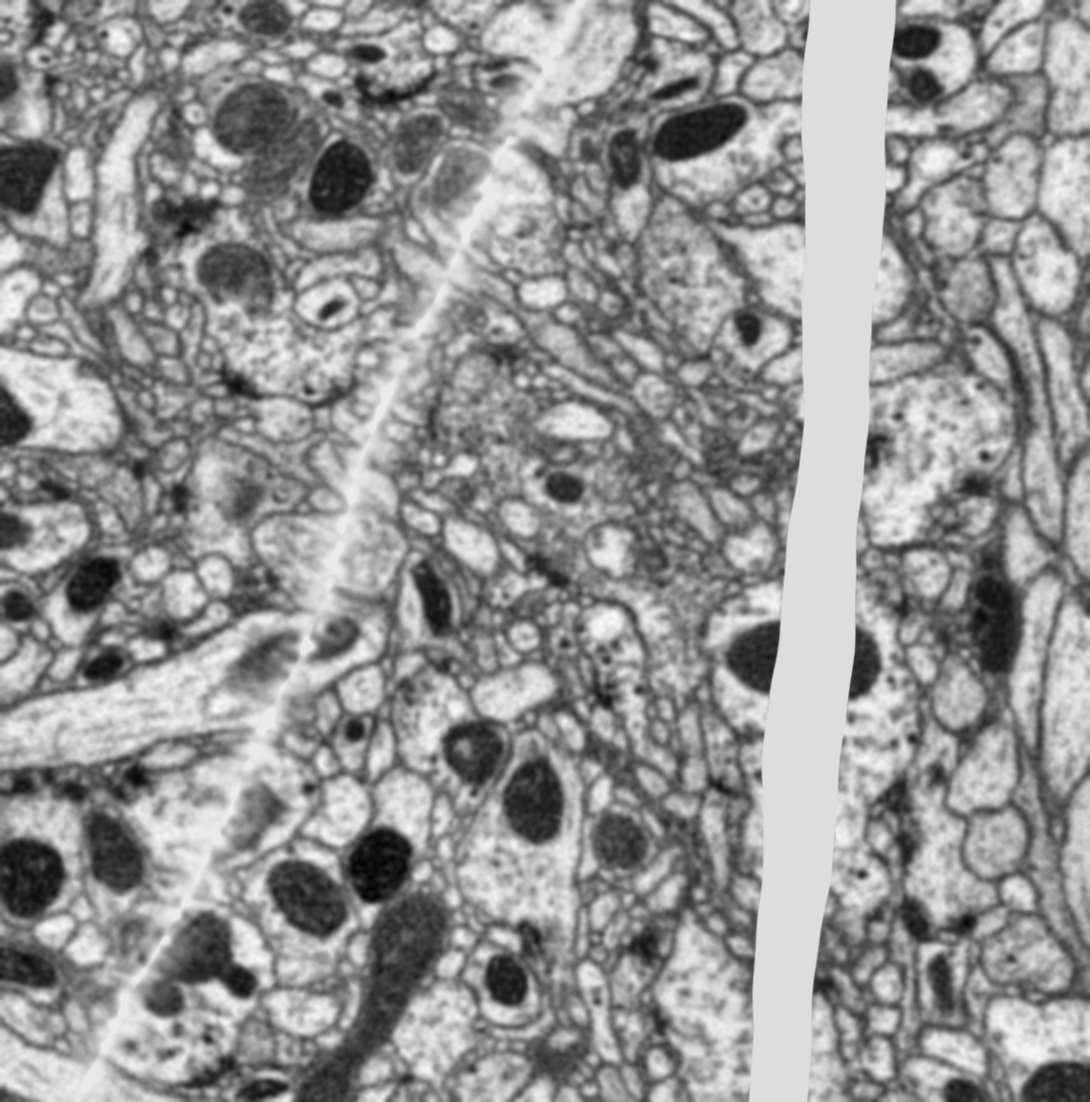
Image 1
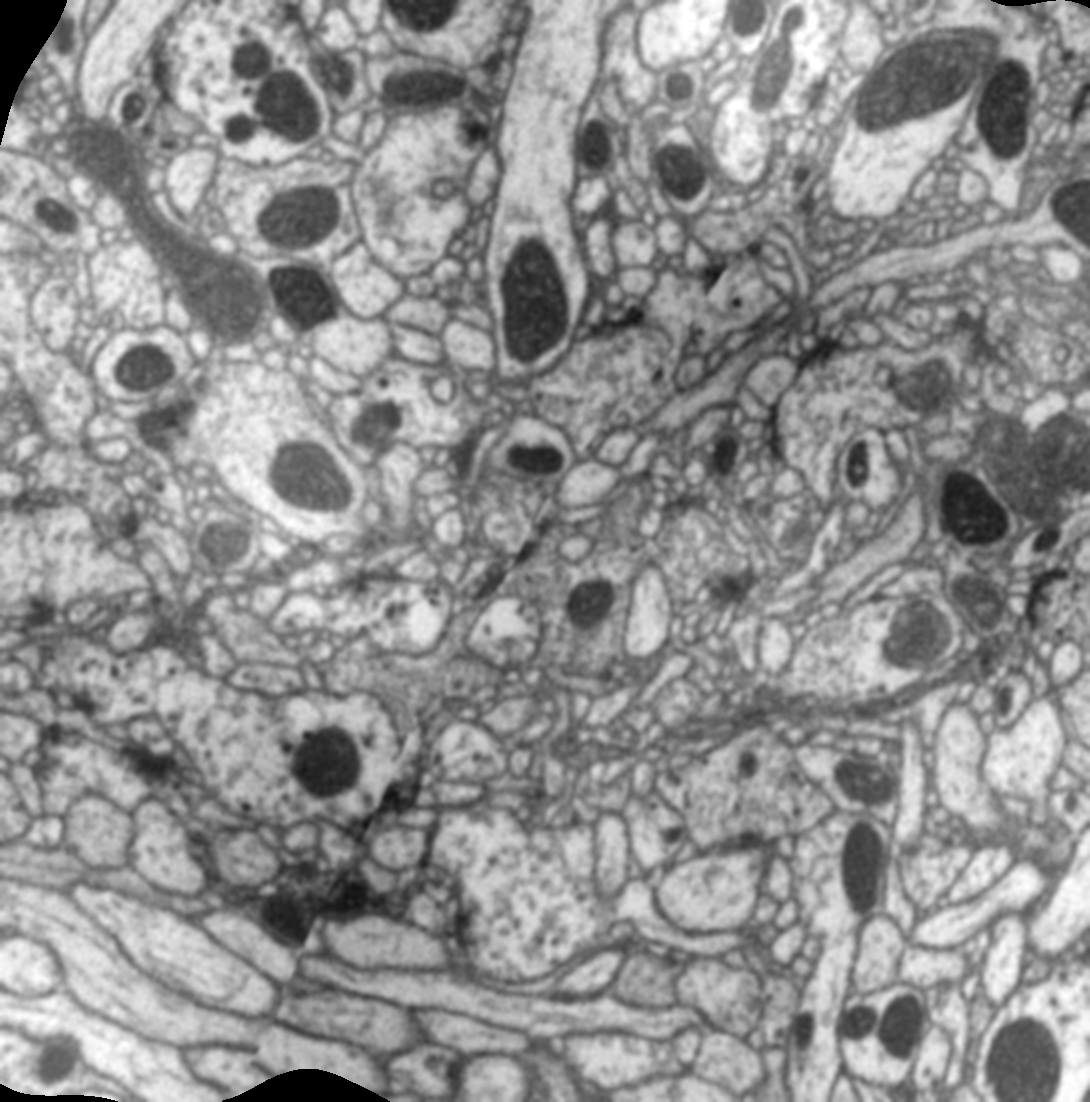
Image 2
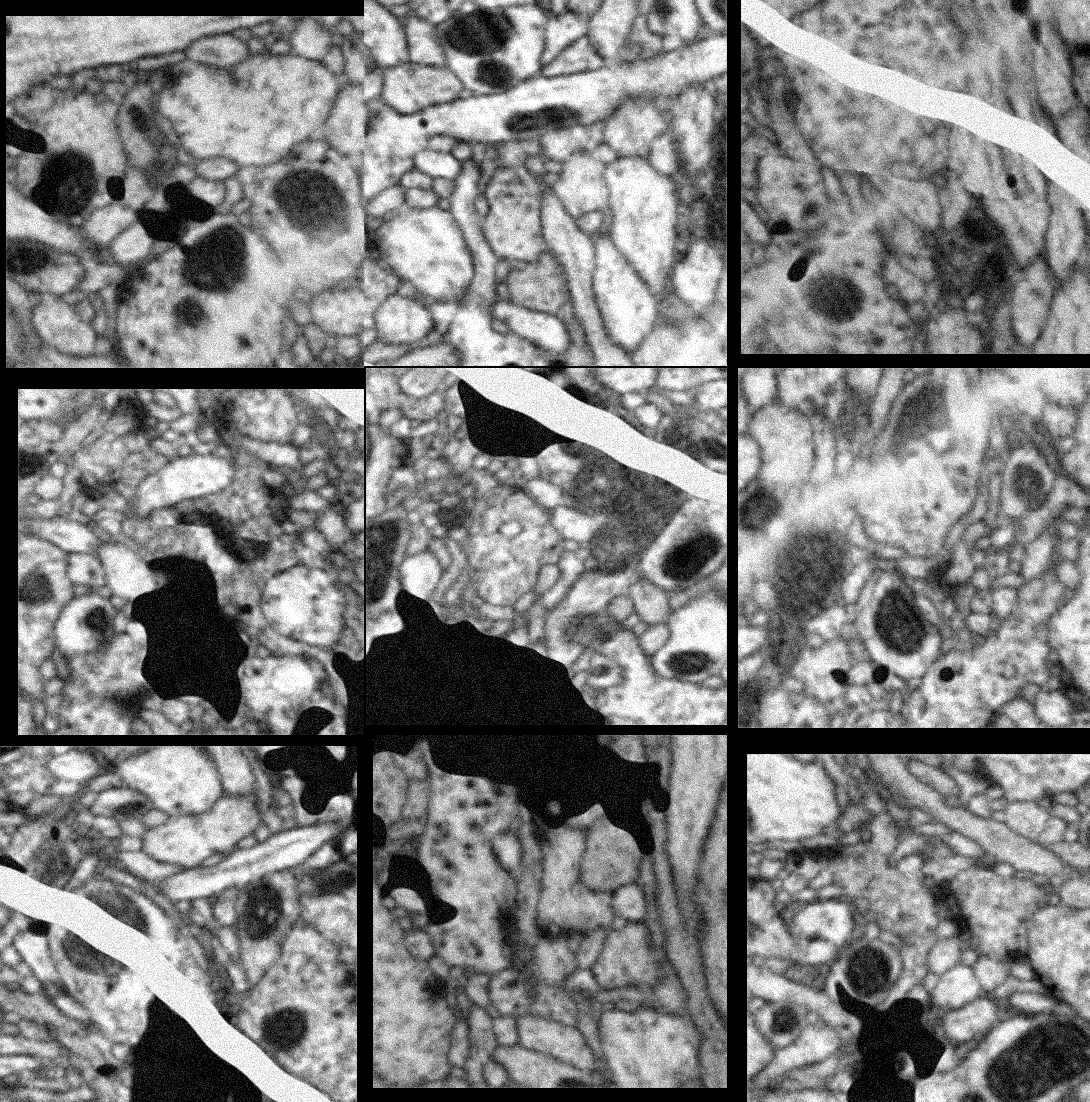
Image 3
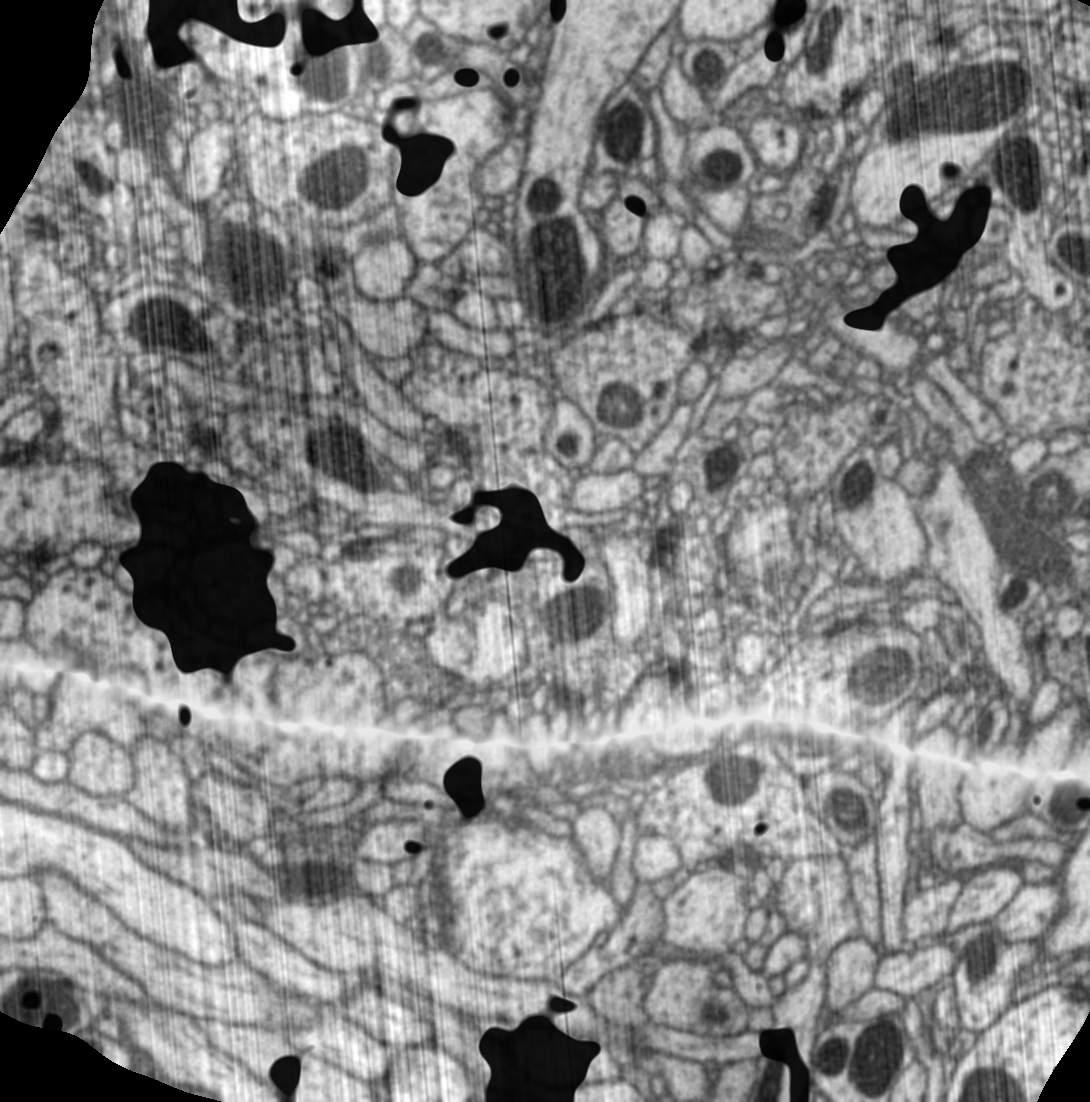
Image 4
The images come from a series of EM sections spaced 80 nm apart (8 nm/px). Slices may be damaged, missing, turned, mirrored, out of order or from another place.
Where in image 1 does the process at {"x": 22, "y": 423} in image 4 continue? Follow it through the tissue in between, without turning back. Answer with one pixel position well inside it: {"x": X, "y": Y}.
{"x": 658, "y": 1065}

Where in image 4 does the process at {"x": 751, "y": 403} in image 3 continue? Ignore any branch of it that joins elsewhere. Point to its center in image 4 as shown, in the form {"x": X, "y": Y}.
{"x": 443, "y": 328}

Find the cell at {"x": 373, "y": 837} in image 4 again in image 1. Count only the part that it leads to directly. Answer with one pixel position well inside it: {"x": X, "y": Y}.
{"x": 929, "y": 568}

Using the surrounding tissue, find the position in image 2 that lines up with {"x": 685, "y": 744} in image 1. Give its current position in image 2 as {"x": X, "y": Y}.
{"x": 278, "y": 654}

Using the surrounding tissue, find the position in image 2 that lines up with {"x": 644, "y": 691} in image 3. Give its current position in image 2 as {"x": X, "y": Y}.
{"x": 854, "y": 404}

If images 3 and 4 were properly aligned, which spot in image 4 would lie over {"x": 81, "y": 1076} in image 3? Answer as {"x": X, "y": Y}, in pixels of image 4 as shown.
{"x": 777, "y": 603}

